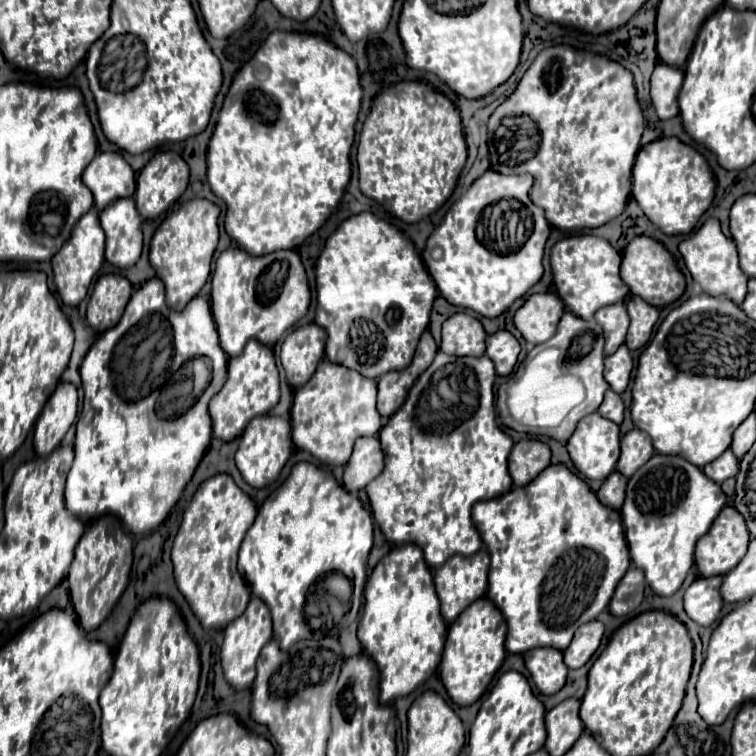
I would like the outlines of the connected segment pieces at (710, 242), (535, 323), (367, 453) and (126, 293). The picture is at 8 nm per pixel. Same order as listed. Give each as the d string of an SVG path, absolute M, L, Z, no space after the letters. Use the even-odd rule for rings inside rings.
M709 217L691 237L681 241L679 251L685 259L685 265L693 279L701 285L703 293L713 297L729 297L735 305L741 305L747 295L747 281L749 277L741 271L739 259L737 259L737 247L733 239L727 239L721 233L721 225L717 219Z
M537 293L515 313L515 327L527 343L539 345L553 337L563 313L565 305L555 293Z
M361 437L355 441L353 455L345 465L343 485L349 493L361 491L383 471L383 451L377 437Z
M101 275L87 303L87 323L103 333L115 327L131 297L131 283L121 275Z

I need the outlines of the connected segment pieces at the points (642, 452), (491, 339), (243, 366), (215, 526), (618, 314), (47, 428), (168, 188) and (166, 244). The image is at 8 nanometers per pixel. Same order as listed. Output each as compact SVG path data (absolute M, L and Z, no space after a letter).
M641 429L629 431L621 439L621 457L617 461L617 471L629 479L639 467L643 467L653 457L653 453L655 449L647 433L643 433Z
M497 331L487 337L487 357L495 363L495 371L501 377L513 373L519 351L519 341L509 331Z
M249 341L239 357L229 359L227 373L227 383L211 399L209 405L209 413L213 419L213 435L221 441L233 441L235 437L239 437L253 417L269 413L279 401L279 371L271 347L259 341Z
M225 473L203 481L197 493L193 495L189 509L183 513L183 521L173 543L173 551L171 551L171 559L175 567L175 583L179 591L183 593L183 597L187 599L189 607L193 609L203 629L225 629L235 617L243 615L243 611L247 609L251 591L237 571L237 551L245 533L253 525L255 515L257 515L255 503Z
M607 305L595 313L595 321L603 327L605 355L613 355L623 343L629 329L629 317L625 305Z
M59 383L55 393L49 397L39 421L35 425L35 451L37 455L49 455L65 437L67 429L77 417L77 389L75 385Z
M157 153L137 175L135 205L143 219L157 219L187 189L189 167L177 153Z
M191 199L171 211L153 235L149 261L157 277L165 283L167 305L183 311L185 305L203 289L211 273L211 259L219 243L219 207L207 199Z

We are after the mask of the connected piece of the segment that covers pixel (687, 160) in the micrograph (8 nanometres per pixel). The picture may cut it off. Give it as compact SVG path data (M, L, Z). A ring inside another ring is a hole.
M677 137L657 139L637 153L633 167L633 199L639 203L647 219L665 235L691 233L699 217L707 211L715 197L715 175L705 157L687 147Z

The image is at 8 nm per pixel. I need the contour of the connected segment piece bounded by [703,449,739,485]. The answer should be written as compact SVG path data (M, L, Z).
M727 449L721 457L717 457L715 461L711 461L709 465L703 467L703 473L705 473L711 481L715 481L715 483L719 483L719 485L721 485L725 479L735 477L737 471L739 471L739 459L733 455L731 449Z

